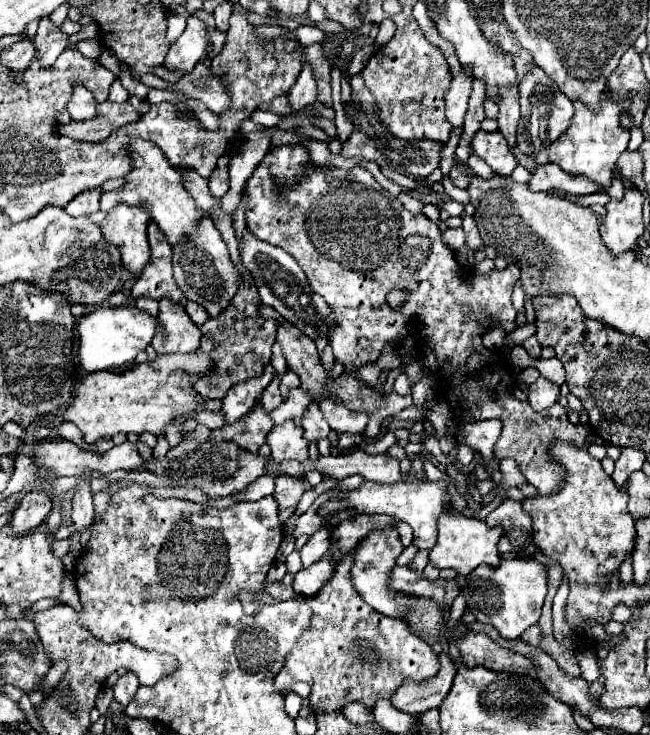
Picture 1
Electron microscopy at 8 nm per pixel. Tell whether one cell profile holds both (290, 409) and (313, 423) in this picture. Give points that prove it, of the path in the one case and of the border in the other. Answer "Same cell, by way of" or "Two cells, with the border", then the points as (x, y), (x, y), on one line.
Two cells, with the border (300, 425), (303, 420), (303, 415), (307, 412), (307, 409), (310, 408), (310, 406), (312, 404), (315, 404), (316, 402)

